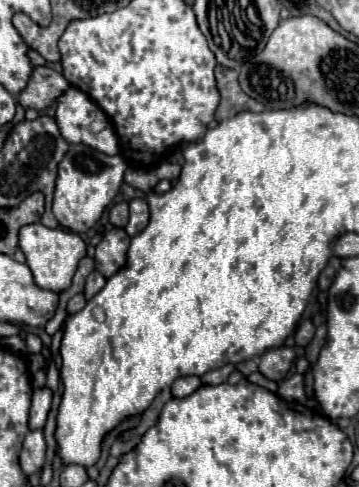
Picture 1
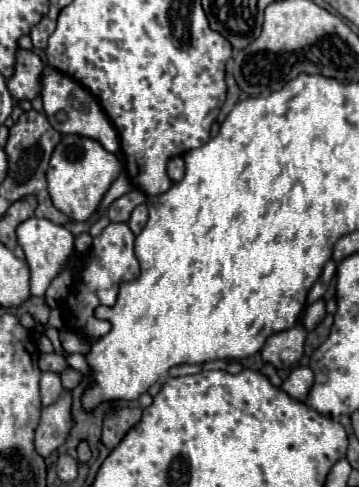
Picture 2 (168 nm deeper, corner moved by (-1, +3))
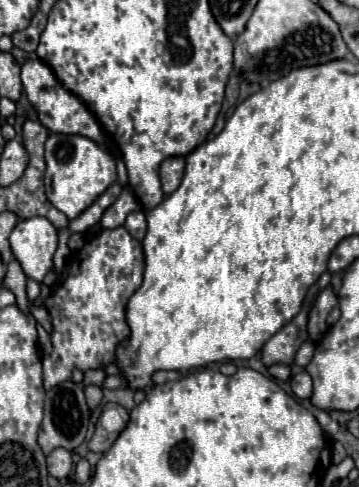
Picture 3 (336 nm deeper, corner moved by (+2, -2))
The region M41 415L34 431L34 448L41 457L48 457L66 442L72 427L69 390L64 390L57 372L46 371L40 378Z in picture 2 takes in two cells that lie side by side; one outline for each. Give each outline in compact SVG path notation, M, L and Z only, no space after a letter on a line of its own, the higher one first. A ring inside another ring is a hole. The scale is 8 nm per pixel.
M43 372L39 385L41 408L54 405L54 403L58 402L60 395L63 394L63 384L61 384L61 379L57 372Z
M63 390L58 402L42 408L38 427L34 431L34 448L41 457L48 457L66 442L72 427L72 398Z

